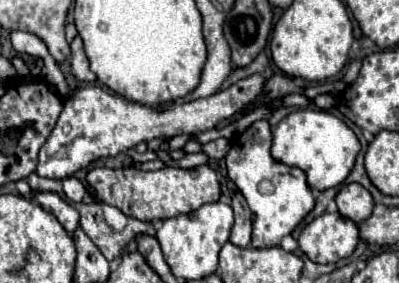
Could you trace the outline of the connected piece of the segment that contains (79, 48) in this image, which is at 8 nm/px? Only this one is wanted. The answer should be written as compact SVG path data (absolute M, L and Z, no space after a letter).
M79 36L71 42L71 70L81 82L95 82L97 80L97 76L89 68L89 60L85 56L83 42Z

